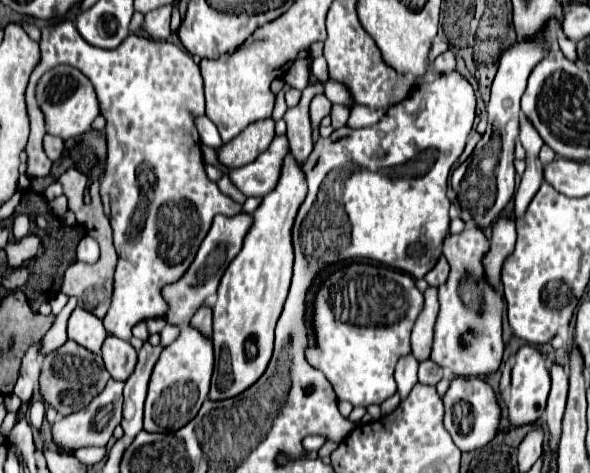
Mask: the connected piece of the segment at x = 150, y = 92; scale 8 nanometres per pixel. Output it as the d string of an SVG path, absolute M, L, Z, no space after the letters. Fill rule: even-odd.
M71 19L45 25L39 47L41 59L31 73L25 95L31 129L25 147L25 177L31 181L51 171L51 161L41 147L45 121L35 103L37 79L55 65L71 65L93 83L101 115L107 121L107 165L99 179L99 193L113 229L119 261L113 277L111 307L103 317L103 325L107 333L129 341L135 323L165 315L161 287L177 281L187 271L213 217L217 214L230 217L241 211L229 195L217 189L203 169L199 135L193 129L193 115L205 113L199 65L173 43L151 43L135 35L129 35L113 51L93 47L81 39ZM147 123L151 123L151 129L155 123L155 131L149 133Z

